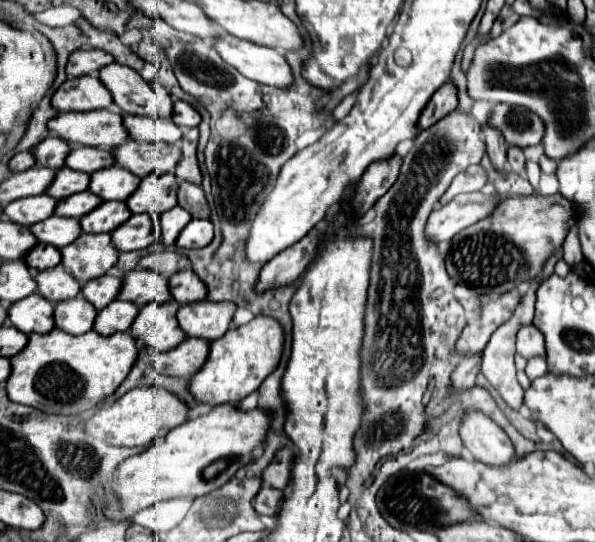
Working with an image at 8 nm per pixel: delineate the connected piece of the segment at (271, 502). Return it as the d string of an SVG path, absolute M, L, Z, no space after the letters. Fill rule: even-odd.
M261 487L253 499L253 507L261 515L275 515L277 507L281 503L281 497L283 497L281 491L277 491L273 487Z

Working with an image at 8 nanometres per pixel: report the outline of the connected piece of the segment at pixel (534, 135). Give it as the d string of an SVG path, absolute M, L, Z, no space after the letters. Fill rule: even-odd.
M503 103L491 109L487 125L493 129L501 129L507 145L515 145L521 149L529 145L539 145L545 131L541 119L535 113Z

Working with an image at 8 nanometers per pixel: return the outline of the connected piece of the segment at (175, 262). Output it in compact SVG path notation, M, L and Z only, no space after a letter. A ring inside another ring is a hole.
M157 251L157 253L149 253L149 255L141 257L137 265L143 269L153 269L153 271L161 273L163 277L169 277L169 275L189 267L189 259L177 251Z

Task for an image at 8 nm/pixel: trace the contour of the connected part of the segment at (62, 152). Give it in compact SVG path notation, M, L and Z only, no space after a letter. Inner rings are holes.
M45 137L31 149L33 157L37 157L37 165L49 167L49 169L59 169L63 167L63 161L69 153L69 145L61 141L59 137Z

